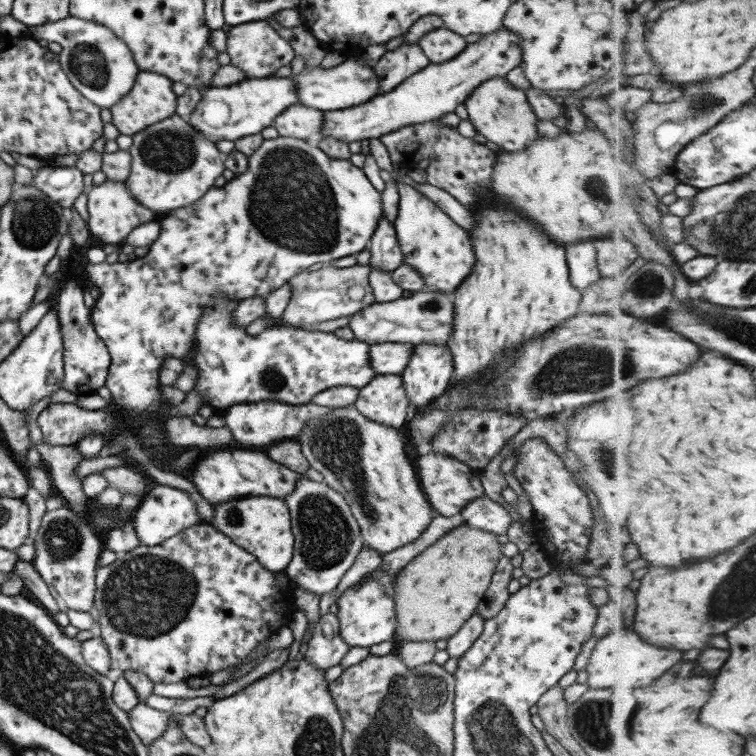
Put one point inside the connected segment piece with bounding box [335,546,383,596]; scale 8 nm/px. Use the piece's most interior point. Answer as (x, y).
(368, 560)

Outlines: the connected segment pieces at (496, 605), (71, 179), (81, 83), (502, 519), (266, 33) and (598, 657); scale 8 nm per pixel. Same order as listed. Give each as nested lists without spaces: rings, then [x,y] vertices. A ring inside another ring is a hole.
[[[502,555],[498,560],[497,569],[492,576],[490,585],[484,593],[484,598],[479,603],[478,612],[484,618],[492,618],[498,614],[498,611],[504,607],[504,603],[510,597],[508,584],[513,579],[512,571],[514,566],[511,564],[511,558]]]
[[[74,166],[40,167],[35,171],[33,185],[52,202],[70,208],[84,192],[84,175]]]
[[[67,17],[46,25],[32,25],[27,29],[35,41],[58,42],[62,47],[59,62],[67,78],[90,102],[101,109],[113,107],[134,87],[138,65],[128,45],[110,29],[80,18]]]
[[[486,495],[470,502],[462,509],[461,516],[468,526],[495,534],[506,534],[511,522],[515,520],[508,510]]]
[[[266,20],[246,22],[234,26],[227,32],[226,51],[232,65],[246,73],[247,79],[275,76],[281,66],[290,64],[295,57],[294,49],[286,42]]]
[[[636,632],[606,634],[606,636],[595,640],[594,650],[592,650],[585,668],[588,673],[586,684],[589,685],[589,688],[602,691],[603,688],[610,688],[616,684],[624,686],[630,678],[632,684],[640,682],[640,686],[648,686],[648,684],[654,684],[658,678],[662,678],[682,658],[684,658],[684,652],[666,650],[666,648],[658,648],[654,644],[648,644]]]

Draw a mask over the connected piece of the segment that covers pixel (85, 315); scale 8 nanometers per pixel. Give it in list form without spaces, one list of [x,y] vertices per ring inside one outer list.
[[[66,273],[68,280],[58,294],[58,322],[64,342],[64,377],[62,388],[77,394],[95,393],[108,378],[111,356],[106,343],[98,336],[91,321],[91,309],[85,304],[84,286],[76,275]]]

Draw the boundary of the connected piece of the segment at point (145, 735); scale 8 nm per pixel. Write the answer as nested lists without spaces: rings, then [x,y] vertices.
[[[139,702],[137,706],[134,706],[133,710],[130,710],[128,716],[133,731],[148,746],[153,740],[166,732],[167,716],[169,714],[154,710],[154,708],[149,708],[146,703]]]

